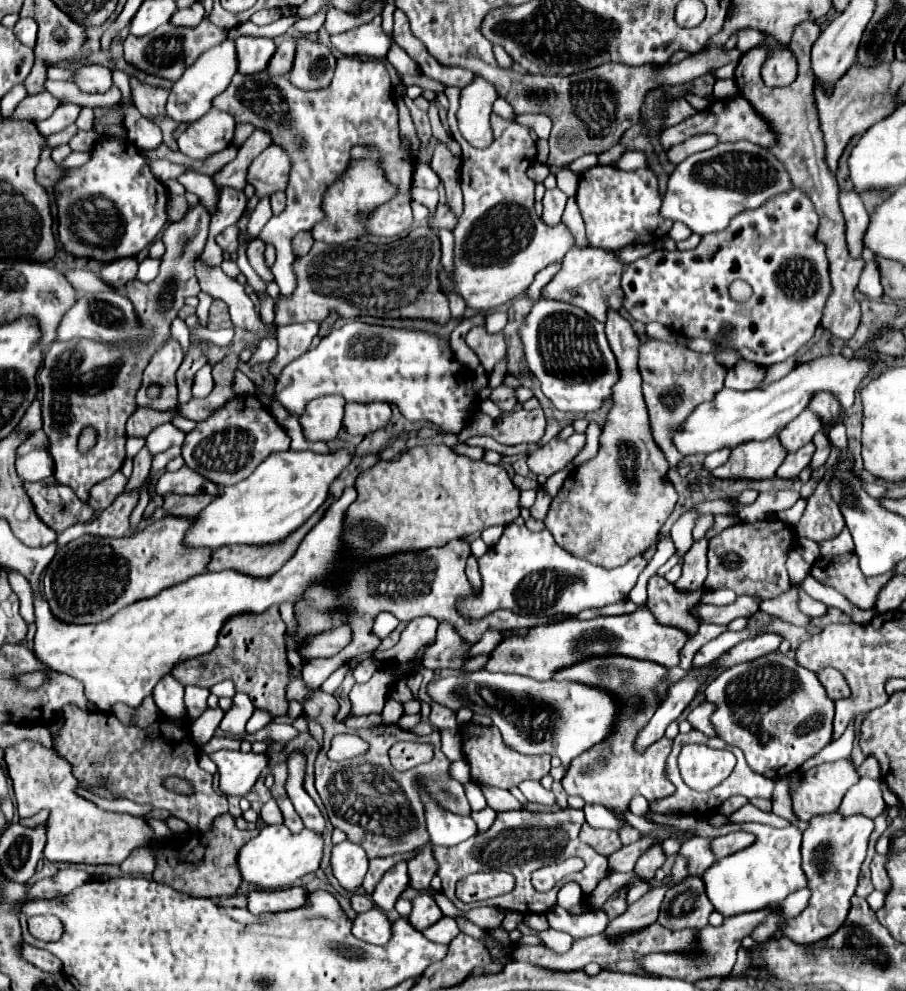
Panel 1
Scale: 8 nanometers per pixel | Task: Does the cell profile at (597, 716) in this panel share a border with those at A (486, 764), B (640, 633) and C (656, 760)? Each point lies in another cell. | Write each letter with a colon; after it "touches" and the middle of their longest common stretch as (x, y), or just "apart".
A: touches (516, 749)
B: touches (517, 674)
C: touches (602, 690)

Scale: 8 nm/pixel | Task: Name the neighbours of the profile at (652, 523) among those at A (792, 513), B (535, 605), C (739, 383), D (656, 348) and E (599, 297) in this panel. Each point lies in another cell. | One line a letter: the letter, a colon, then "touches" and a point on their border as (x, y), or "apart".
A: apart
B: touches (585, 558)
C: apart
D: touches (640, 375)
E: touches (608, 313)

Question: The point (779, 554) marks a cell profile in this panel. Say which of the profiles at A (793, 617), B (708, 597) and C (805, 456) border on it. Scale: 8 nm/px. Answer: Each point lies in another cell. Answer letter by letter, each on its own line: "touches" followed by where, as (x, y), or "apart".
A: touches (777, 596)
B: touches (724, 588)
C: apart

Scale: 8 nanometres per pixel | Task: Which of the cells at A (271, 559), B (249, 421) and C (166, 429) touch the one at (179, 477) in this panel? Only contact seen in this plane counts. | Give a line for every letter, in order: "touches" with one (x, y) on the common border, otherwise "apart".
A: apart
B: touches (202, 475)
C: apart

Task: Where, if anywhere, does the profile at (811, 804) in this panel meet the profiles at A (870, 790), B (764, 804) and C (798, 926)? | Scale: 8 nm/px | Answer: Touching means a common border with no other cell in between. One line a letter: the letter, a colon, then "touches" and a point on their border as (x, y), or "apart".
A: touches (847, 791)
B: touches (793, 809)
C: touches (822, 813)

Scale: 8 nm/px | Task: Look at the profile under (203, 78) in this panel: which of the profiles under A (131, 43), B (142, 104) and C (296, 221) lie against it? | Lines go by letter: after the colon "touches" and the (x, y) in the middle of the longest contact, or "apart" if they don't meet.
A: touches (199, 57)
B: touches (166, 113)
C: touches (223, 90)

